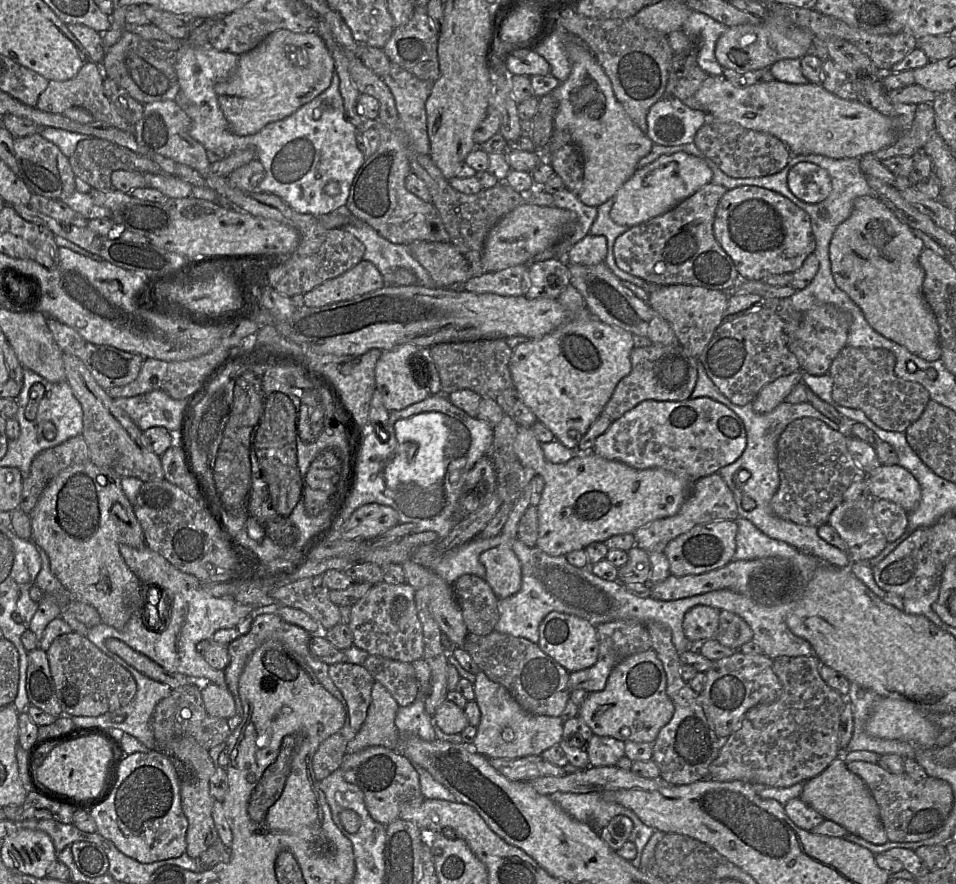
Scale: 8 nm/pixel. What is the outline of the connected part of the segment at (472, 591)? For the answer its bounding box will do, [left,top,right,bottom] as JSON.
[452,574,500,634]

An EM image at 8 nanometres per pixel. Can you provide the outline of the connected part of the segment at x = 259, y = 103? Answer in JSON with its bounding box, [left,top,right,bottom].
[215,29,334,136]

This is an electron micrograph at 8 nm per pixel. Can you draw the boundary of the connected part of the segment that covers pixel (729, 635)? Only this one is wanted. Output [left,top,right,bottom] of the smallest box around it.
[715,610,753,649]

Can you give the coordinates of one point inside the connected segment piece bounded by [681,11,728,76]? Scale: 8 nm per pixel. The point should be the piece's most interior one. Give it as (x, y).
(698, 26)

